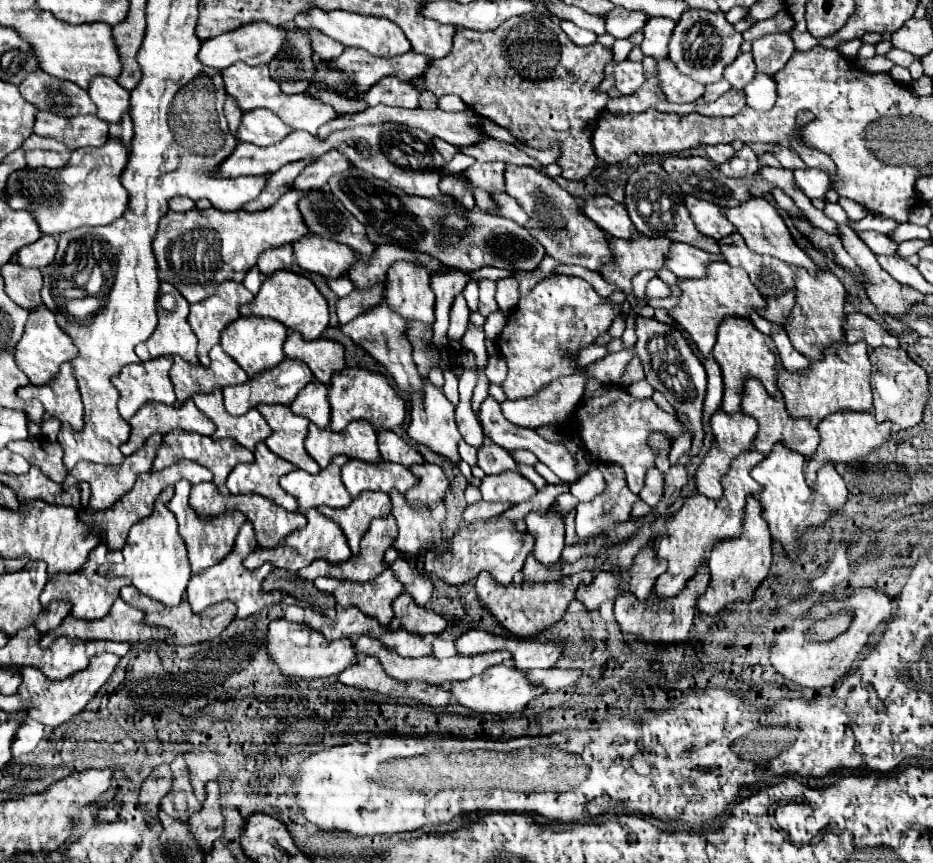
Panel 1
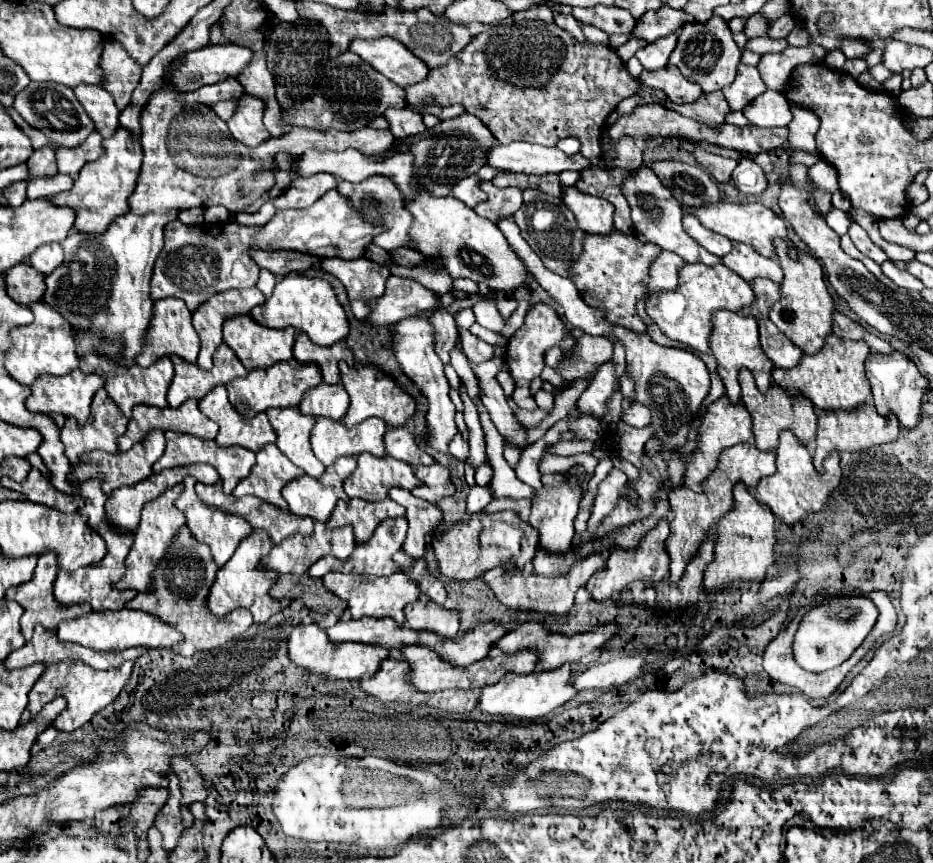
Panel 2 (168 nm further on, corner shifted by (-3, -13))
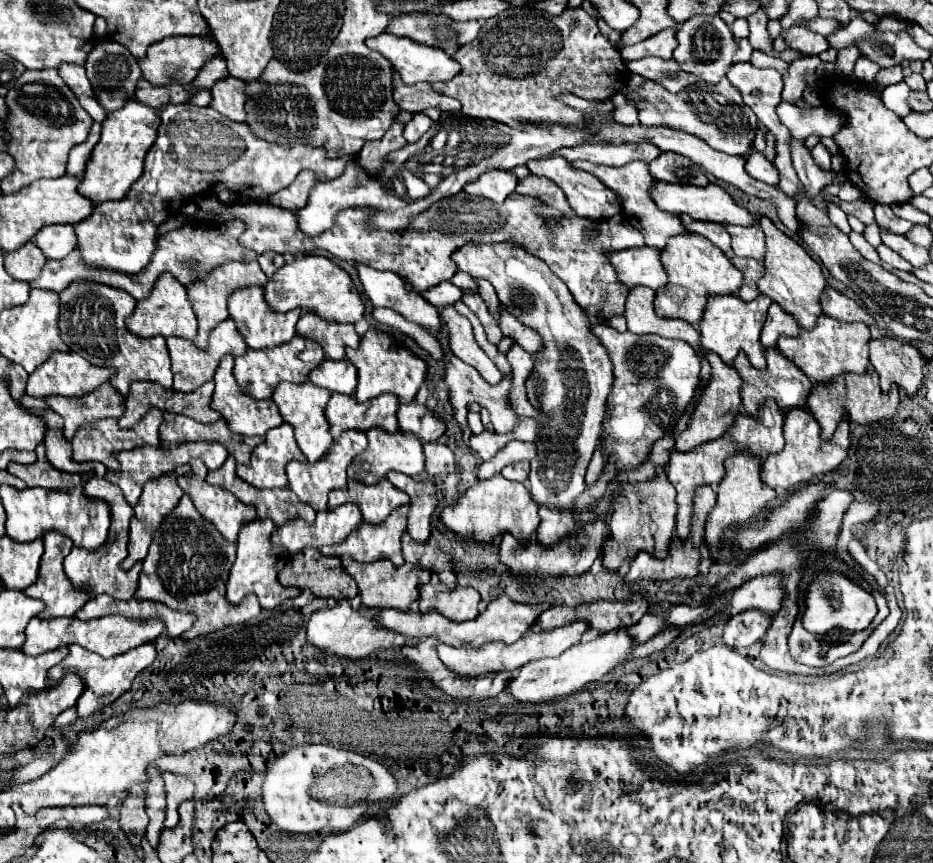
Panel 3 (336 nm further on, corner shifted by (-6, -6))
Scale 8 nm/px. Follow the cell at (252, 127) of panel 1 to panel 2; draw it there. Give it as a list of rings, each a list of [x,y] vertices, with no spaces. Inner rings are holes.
[[[244,94],[238,100],[236,114],[232,114],[232,118],[226,122],[232,136],[250,148],[266,142],[270,134],[262,122],[262,112],[264,112],[264,102],[256,96]]]

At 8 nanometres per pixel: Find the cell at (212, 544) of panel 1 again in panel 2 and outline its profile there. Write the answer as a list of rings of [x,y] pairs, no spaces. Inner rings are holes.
[[[192,476],[184,478],[184,490],[182,490],[182,494],[178,496],[176,506],[184,512],[184,516],[186,516],[186,524],[190,526],[192,534],[196,536],[196,540],[208,544],[210,550],[212,550],[214,562],[216,562],[218,566],[224,566],[224,564],[232,558],[232,554],[234,554],[234,550],[238,548],[240,540],[246,538],[246,536],[253,531],[253,528],[248,522],[246,522],[246,520],[244,520],[244,518],[242,518],[242,516],[226,514],[226,512],[222,512],[222,510],[216,510],[214,506],[204,504],[204,502],[196,496],[194,484],[196,484],[196,478],[192,478]]]

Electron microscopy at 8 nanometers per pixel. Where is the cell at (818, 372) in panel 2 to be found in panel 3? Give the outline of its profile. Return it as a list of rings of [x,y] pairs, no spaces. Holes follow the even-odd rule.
[[[827,315],[817,319],[815,329],[801,331],[799,337],[791,339],[781,335],[777,341],[777,349],[785,359],[795,363],[811,381],[815,383],[829,383],[831,379],[843,373],[857,373],[863,375],[869,371],[869,327],[865,323],[839,323]]]

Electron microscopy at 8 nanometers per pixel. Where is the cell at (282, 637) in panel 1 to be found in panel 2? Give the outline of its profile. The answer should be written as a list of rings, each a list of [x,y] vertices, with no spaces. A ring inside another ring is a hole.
[[[312,622],[312,624],[300,624],[292,630],[288,638],[288,654],[296,666],[302,666],[310,672],[318,672],[340,680],[358,680],[364,674],[366,678],[376,674],[376,670],[380,670],[380,662],[390,656],[390,650],[380,646],[362,646],[356,642],[342,642],[340,646],[332,646],[332,642],[328,642],[326,630],[322,630],[316,622]]]

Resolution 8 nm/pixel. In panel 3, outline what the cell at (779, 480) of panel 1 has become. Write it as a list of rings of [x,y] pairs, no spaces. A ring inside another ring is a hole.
[[[791,409],[785,413],[785,425],[783,425],[783,433],[785,433],[785,447],[779,455],[769,455],[763,465],[761,465],[761,479],[765,485],[777,489],[793,489],[795,485],[801,483],[809,483],[819,475],[831,473],[835,469],[839,469],[839,465],[845,461],[847,451],[849,451],[849,421],[843,419],[833,435],[831,441],[823,441],[819,437],[819,423],[815,421],[815,417],[809,411],[803,409]]]

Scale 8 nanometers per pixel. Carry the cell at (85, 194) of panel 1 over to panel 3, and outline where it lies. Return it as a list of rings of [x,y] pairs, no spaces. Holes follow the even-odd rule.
[[[129,101],[125,107],[113,111],[103,121],[101,139],[95,145],[89,163],[85,167],[85,175],[79,183],[79,193],[87,197],[93,205],[101,205],[105,201],[121,201],[131,185],[139,179],[143,173],[143,159],[155,141],[159,127],[159,113],[157,109],[143,107],[137,101]]]

